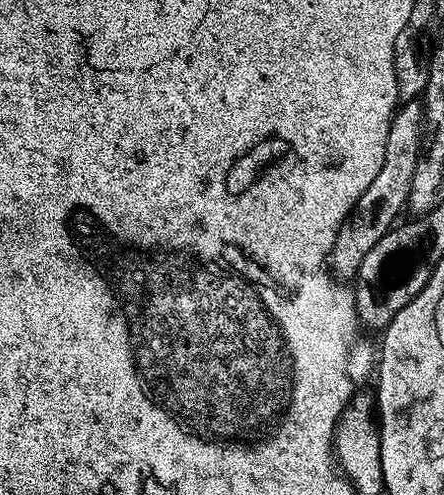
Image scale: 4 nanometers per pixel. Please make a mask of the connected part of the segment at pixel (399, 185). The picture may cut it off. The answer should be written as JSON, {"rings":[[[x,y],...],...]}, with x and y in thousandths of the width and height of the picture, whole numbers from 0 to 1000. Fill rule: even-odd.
{"rings":[[[946,204],[903,206],[896,212],[876,265],[872,291],[863,299],[863,333],[845,347],[845,364],[827,378],[827,388],[809,396],[786,442],[768,457],[750,507],[741,513],[739,543],[768,566],[802,564],[809,541],[818,533],[818,517],[854,493],[854,485],[885,463],[896,446],[894,430],[921,414],[926,362],[935,358],[935,331],[948,313],[948,277],[957,273],[957,218]]]}

